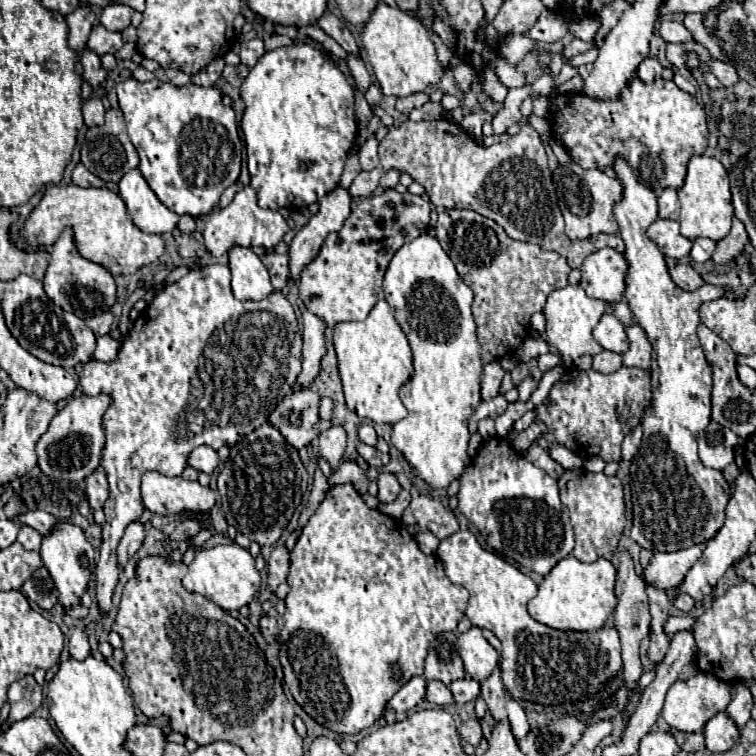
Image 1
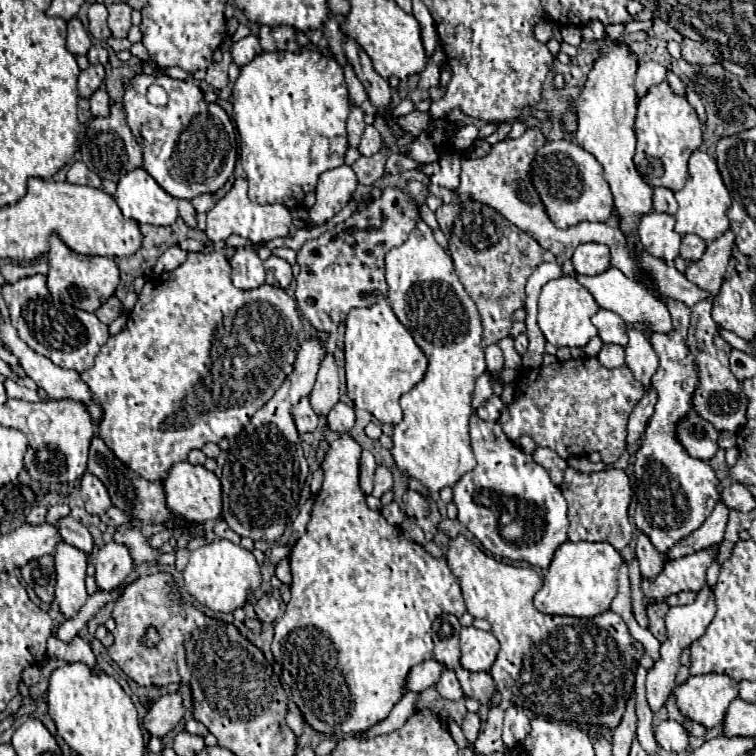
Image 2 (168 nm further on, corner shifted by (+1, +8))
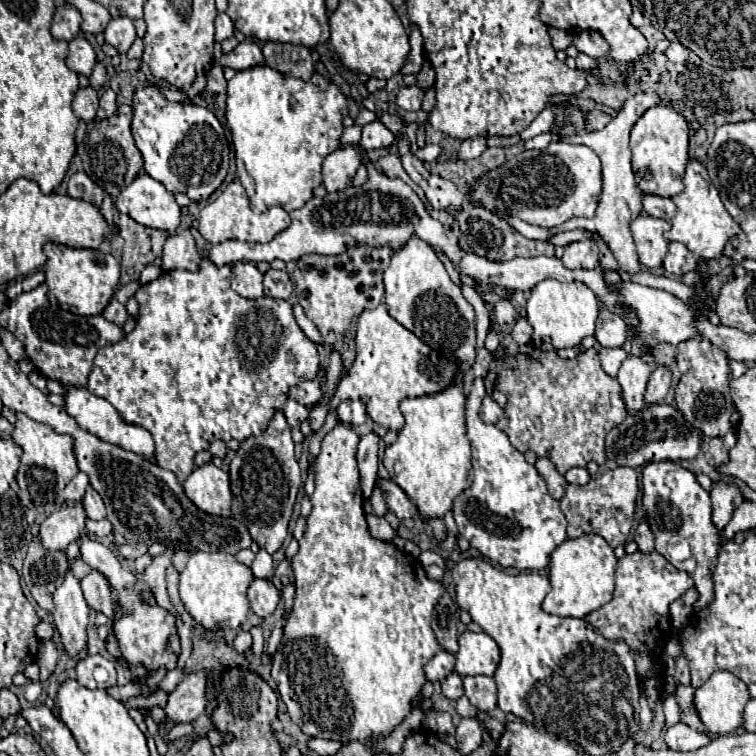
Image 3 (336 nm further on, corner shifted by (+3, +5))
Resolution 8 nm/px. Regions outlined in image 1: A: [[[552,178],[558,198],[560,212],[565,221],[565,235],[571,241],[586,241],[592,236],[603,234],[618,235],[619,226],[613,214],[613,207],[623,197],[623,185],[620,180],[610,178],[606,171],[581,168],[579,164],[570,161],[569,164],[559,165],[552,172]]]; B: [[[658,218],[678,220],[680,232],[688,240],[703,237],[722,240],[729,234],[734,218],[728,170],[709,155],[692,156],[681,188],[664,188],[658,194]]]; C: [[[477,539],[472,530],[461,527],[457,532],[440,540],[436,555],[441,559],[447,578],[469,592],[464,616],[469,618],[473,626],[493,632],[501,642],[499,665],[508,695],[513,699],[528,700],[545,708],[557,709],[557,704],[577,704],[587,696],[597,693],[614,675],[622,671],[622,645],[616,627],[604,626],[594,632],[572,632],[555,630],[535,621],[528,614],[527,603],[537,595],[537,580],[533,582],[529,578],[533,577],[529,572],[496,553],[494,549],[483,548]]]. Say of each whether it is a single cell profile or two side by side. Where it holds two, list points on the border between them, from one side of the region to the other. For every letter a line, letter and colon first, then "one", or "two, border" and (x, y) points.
A: one
B: two, border (677, 189), (679, 203), (678, 219)
C: one

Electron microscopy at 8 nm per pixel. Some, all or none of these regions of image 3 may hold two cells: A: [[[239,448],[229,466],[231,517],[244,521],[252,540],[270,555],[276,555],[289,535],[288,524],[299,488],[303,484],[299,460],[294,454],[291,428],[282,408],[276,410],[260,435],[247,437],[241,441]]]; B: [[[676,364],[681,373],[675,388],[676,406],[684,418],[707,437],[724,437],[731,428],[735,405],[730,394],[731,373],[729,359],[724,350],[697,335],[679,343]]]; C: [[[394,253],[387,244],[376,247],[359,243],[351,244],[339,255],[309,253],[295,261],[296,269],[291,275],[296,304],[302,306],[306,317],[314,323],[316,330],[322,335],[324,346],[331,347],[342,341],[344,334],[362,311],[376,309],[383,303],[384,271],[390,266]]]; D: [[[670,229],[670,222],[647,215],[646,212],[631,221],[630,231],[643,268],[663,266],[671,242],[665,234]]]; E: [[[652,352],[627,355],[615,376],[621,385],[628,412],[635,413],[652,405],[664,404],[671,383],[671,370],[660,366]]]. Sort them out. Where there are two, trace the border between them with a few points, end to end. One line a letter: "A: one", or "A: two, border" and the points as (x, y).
A: one
B: one
C: one
D: one
E: two, border (659, 365), (649, 375), (647, 380), (646, 388), (642, 395), (645, 406)

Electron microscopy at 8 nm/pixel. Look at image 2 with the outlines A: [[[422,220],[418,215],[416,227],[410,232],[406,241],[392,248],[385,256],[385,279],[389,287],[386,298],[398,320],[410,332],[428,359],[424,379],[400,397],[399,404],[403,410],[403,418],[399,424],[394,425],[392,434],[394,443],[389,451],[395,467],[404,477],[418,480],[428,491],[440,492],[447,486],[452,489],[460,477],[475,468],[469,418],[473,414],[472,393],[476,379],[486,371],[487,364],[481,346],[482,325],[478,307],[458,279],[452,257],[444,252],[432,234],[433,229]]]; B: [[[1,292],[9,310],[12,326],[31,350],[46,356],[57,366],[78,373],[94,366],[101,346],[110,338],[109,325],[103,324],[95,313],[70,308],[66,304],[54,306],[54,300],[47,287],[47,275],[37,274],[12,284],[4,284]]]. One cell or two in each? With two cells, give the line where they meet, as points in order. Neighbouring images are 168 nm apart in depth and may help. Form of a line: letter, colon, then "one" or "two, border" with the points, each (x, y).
A: one
B: one

